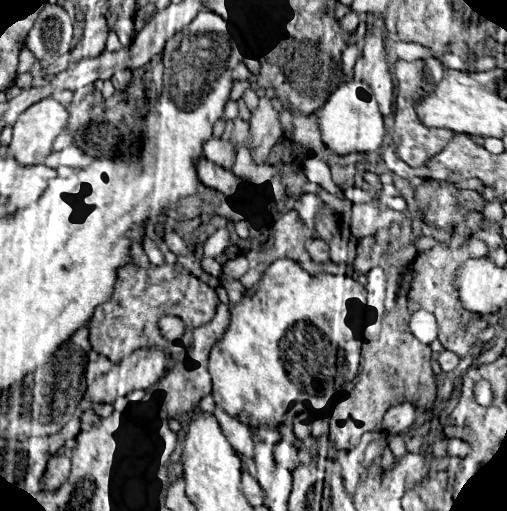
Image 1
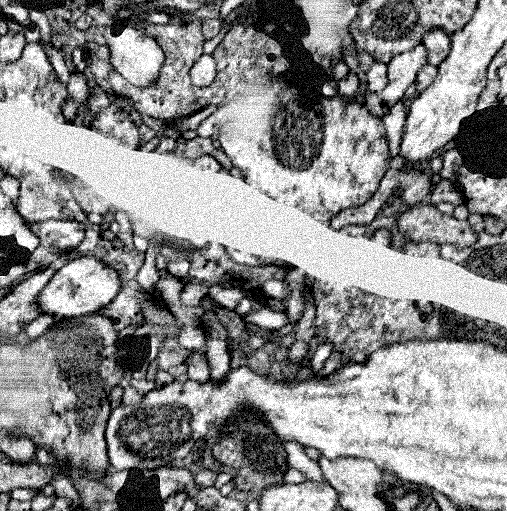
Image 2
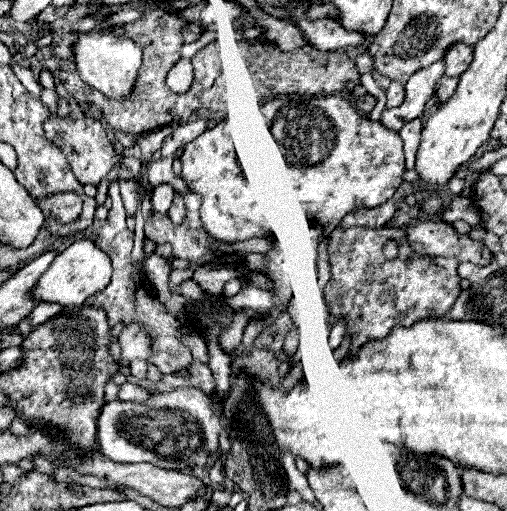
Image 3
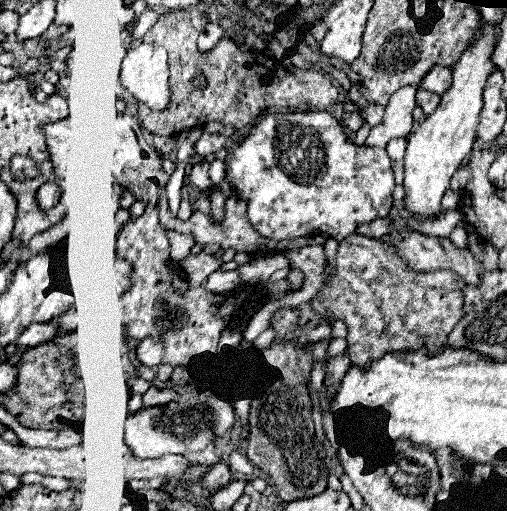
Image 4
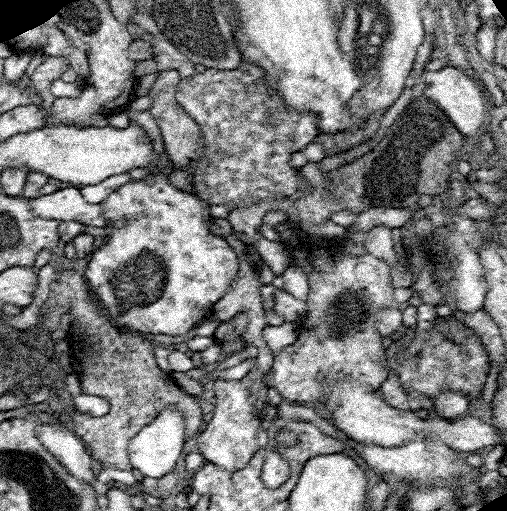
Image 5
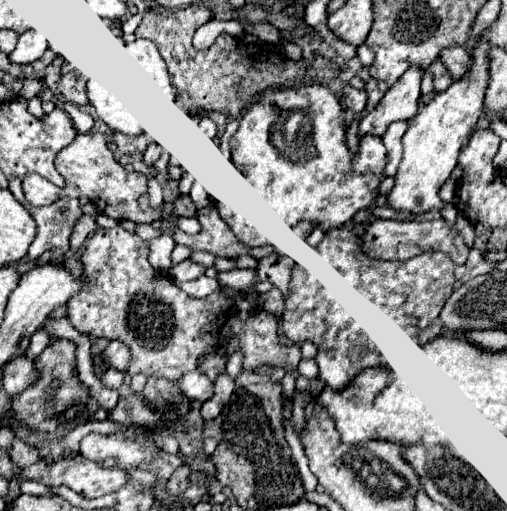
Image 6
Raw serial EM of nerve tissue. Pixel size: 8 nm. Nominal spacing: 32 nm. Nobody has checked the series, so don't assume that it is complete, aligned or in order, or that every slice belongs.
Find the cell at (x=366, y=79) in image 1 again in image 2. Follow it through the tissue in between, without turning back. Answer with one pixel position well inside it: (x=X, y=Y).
(x=20, y=307)

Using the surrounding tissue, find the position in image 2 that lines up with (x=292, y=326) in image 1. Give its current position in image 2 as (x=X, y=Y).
(x=289, y=167)

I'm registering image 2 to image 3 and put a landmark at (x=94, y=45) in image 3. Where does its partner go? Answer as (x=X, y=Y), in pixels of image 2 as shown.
(x=125, y=39)

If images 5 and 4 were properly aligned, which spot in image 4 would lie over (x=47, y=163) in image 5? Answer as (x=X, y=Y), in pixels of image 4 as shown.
(x=441, y=119)

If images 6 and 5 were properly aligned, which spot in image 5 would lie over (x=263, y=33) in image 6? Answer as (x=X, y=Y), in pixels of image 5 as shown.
(x=65, y=355)

